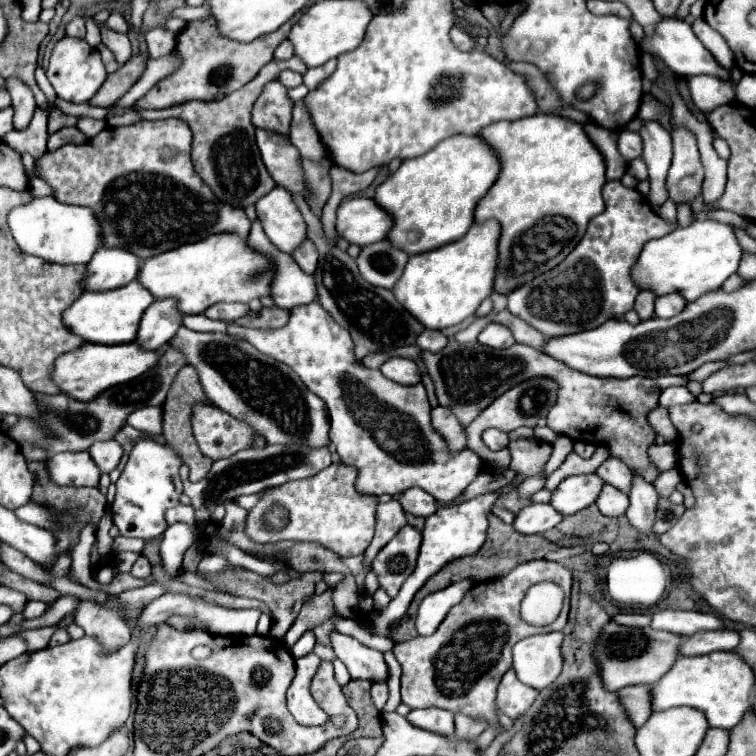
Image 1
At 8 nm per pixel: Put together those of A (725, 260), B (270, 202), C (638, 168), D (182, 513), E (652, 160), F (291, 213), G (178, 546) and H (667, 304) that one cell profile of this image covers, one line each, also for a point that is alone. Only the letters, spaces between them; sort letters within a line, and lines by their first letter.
A
B F
C
D
E
G
H

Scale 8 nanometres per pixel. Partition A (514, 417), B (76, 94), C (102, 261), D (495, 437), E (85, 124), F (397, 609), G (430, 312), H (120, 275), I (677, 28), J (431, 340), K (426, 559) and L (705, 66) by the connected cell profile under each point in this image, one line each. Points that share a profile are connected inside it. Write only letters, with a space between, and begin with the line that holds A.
A
B
C H
D
E
F K
G
I L
J

